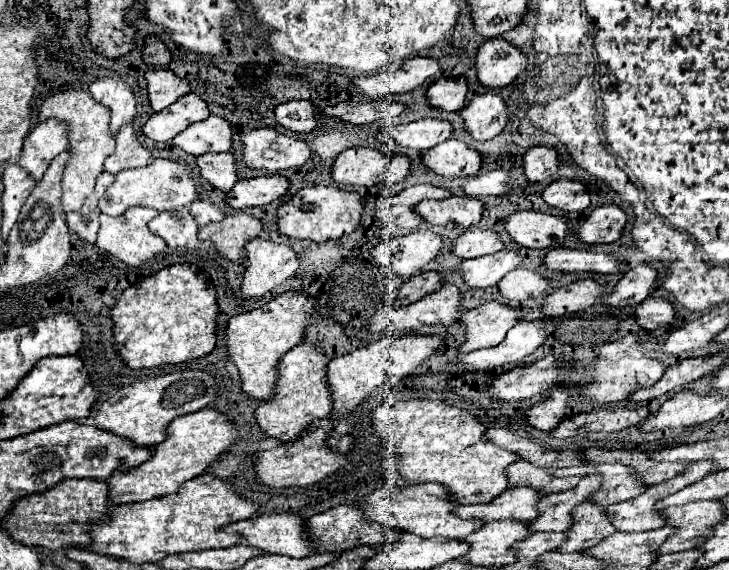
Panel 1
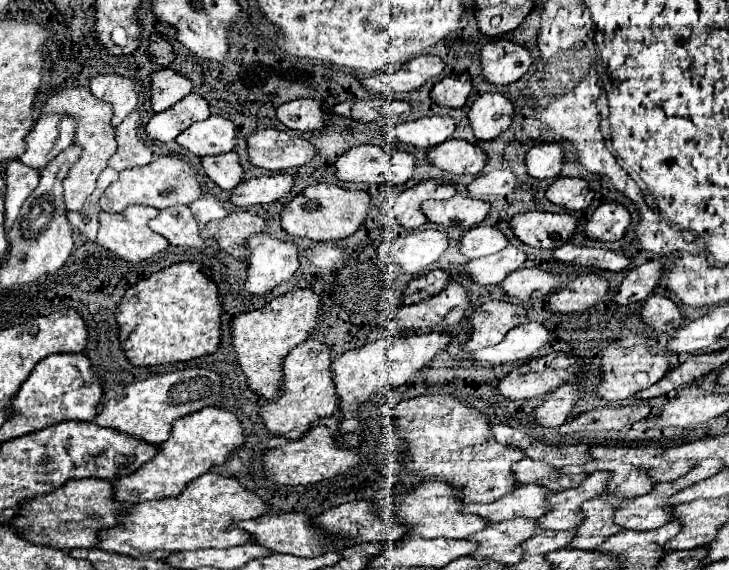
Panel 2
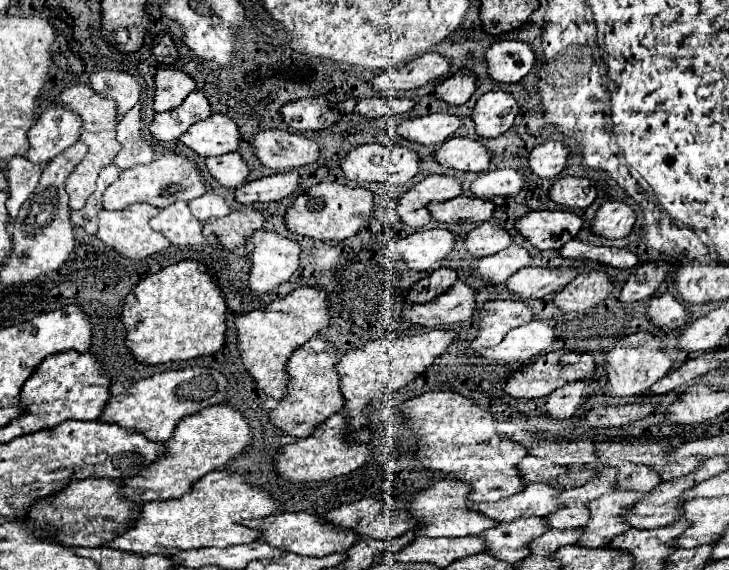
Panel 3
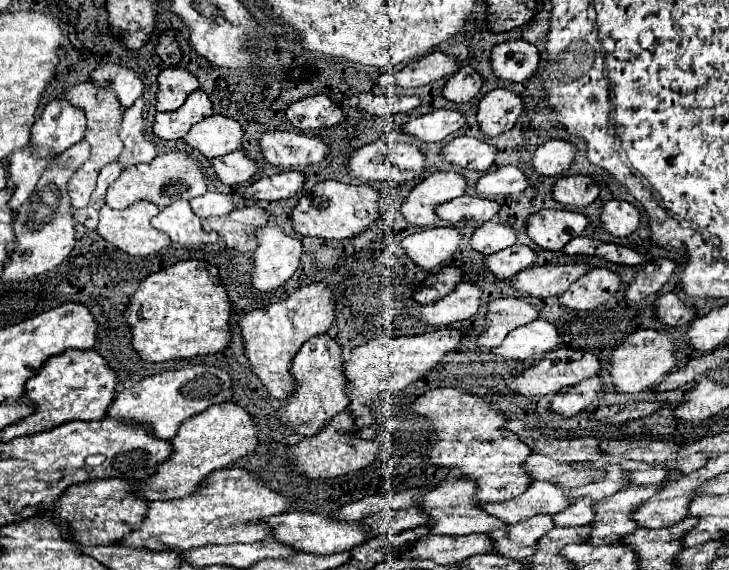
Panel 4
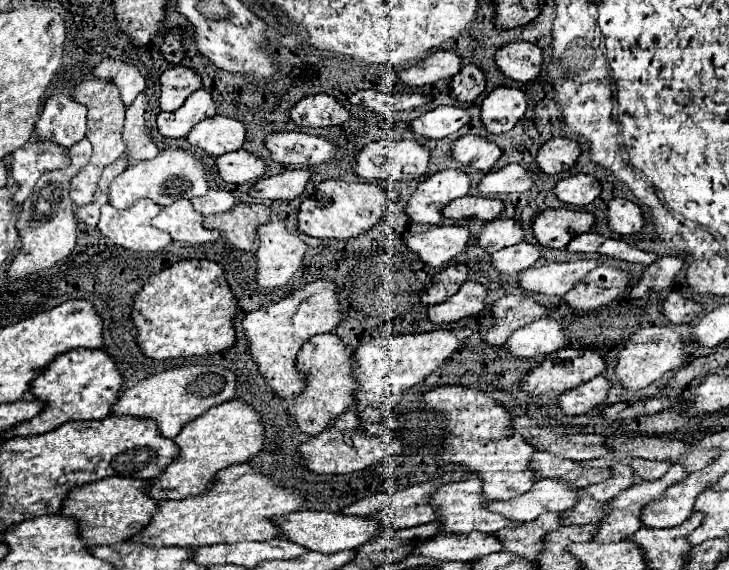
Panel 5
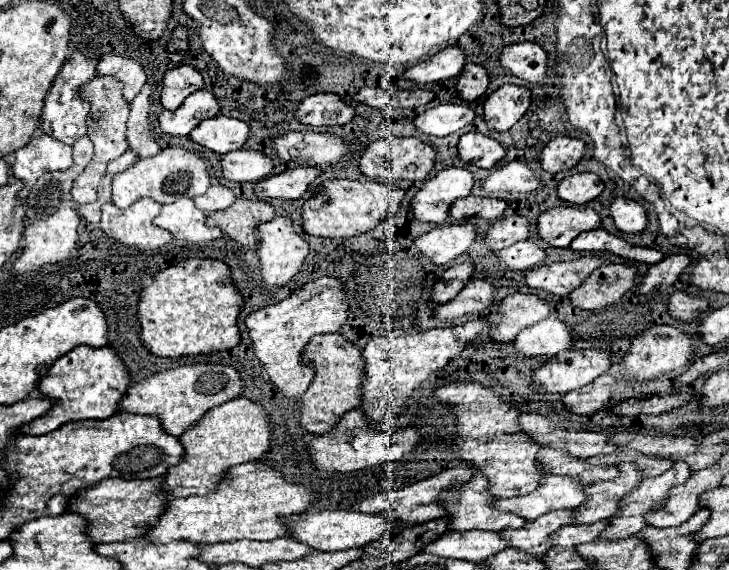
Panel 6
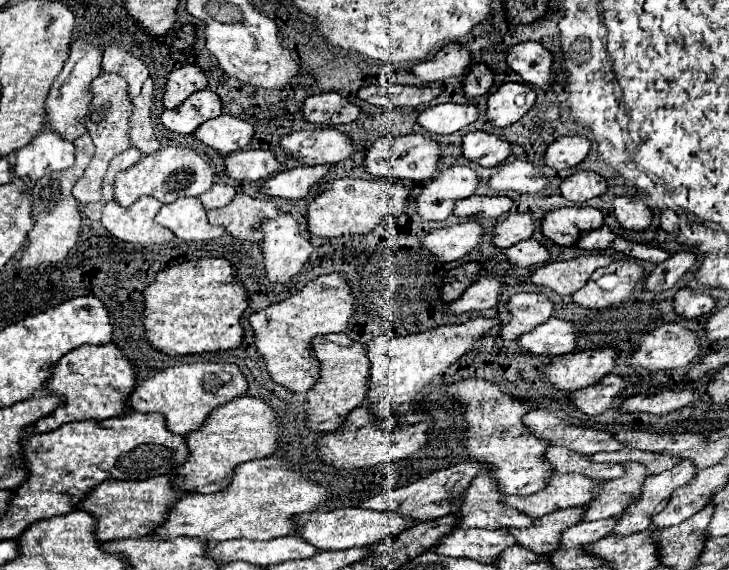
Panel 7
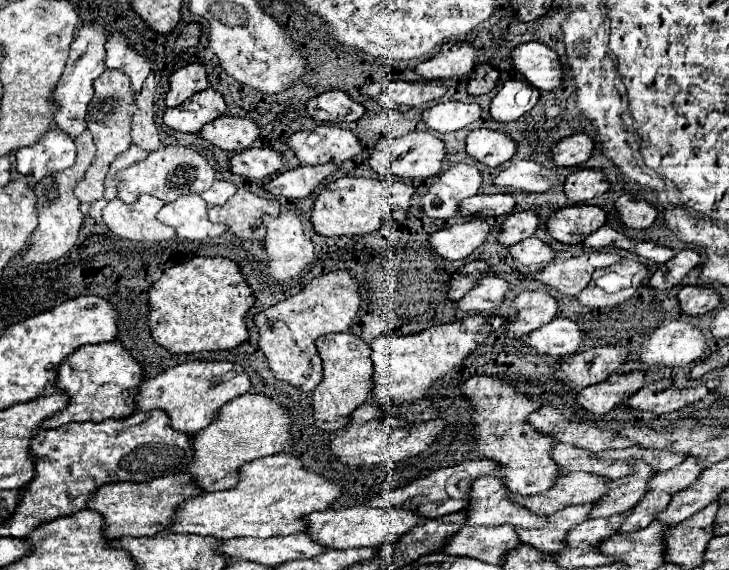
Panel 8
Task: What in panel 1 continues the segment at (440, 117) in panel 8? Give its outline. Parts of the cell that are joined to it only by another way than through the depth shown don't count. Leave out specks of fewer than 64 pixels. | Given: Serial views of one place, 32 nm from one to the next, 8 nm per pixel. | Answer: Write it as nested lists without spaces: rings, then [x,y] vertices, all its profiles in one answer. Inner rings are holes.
[[[418,120],[418,122],[410,122],[410,124],[400,124],[388,130],[382,130],[376,136],[380,142],[386,142],[388,138],[392,138],[396,144],[410,148],[410,150],[424,150],[424,148],[432,148],[448,138],[452,138],[452,128],[450,122],[446,120]]]

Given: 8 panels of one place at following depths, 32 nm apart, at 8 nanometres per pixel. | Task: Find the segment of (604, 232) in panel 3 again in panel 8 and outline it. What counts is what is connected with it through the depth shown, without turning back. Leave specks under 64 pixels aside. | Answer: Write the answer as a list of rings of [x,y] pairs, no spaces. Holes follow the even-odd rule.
[[[624,194],[616,200],[616,210],[618,210],[618,218],[624,226],[638,228],[638,230],[652,226],[652,222],[656,220],[656,214],[658,214],[658,210],[654,206],[650,206],[644,200],[636,200],[630,194]]]

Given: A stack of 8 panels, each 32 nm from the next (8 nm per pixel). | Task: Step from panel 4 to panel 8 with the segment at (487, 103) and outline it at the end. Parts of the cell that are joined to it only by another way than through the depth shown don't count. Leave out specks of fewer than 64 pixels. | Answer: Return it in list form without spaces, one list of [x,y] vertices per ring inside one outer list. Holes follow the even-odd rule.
[[[508,80],[490,102],[490,118],[506,124],[518,120],[538,102],[538,90],[526,80]]]

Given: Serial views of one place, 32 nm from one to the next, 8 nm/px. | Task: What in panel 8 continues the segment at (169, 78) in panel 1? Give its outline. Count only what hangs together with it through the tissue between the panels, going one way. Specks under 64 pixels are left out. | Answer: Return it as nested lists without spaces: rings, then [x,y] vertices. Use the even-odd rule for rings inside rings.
[[[188,64],[180,70],[176,70],[170,76],[170,86],[166,92],[166,106],[168,108],[176,108],[180,102],[188,100],[192,94],[206,90],[208,84],[208,76],[202,64]]]

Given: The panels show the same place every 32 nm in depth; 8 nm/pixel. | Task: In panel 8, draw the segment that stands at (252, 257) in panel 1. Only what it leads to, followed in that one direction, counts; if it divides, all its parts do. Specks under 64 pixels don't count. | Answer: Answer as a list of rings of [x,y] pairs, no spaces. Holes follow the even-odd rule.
[[[284,210],[276,218],[264,216],[264,224],[264,250],[268,254],[270,278],[284,282],[298,276],[314,258],[314,246],[304,236],[298,214],[294,210]]]

